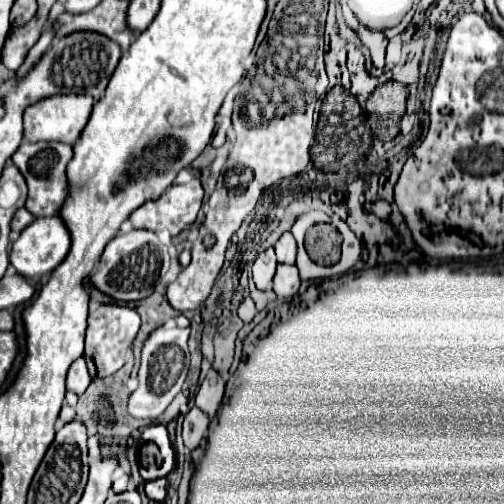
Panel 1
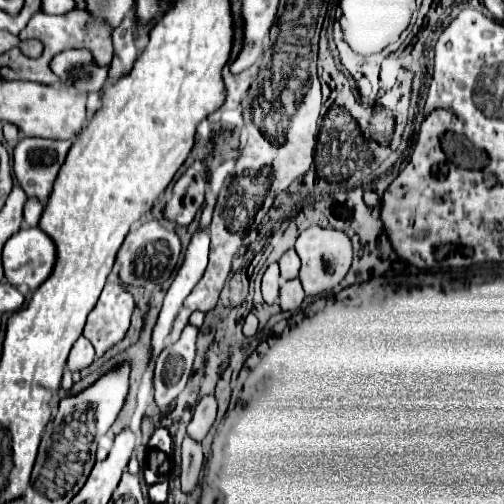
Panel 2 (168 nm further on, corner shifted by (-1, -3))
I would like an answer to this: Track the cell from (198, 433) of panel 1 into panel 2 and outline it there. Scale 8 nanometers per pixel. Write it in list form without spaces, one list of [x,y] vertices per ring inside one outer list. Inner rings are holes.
[[[186,436],[184,442],[182,442],[182,476],[180,476],[182,490],[186,494],[196,486],[202,464],[204,464],[204,454],[202,454],[200,442]]]

